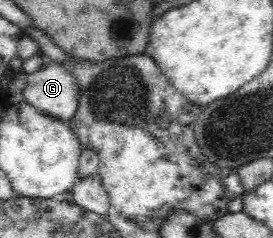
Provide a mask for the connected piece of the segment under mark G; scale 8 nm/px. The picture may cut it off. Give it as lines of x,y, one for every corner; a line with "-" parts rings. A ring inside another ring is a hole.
51,62
26,79
22,96
27,104
64,123
73,117
79,90
75,78
65,70
65,66

